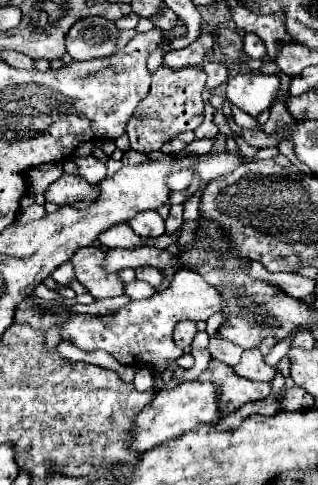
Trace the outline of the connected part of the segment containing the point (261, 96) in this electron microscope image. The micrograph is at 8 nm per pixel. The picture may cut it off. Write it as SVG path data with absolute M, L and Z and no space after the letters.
M260 72L232 76L226 84L226 96L234 106L246 114L258 118L262 112L270 110L280 88L278 76L266 76Z

